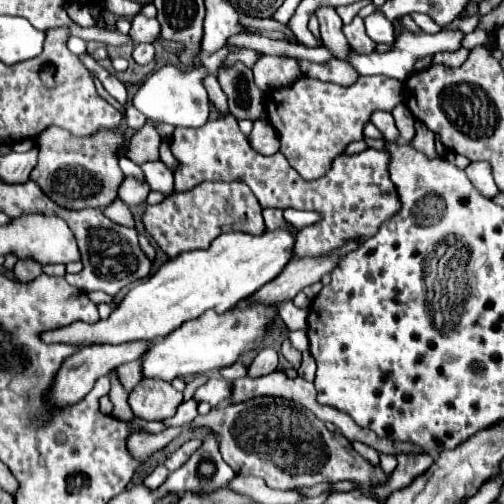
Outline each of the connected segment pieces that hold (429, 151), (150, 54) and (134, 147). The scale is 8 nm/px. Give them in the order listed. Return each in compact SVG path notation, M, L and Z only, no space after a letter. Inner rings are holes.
M418 120L415 121L414 127L416 134L411 141L411 145L428 158L439 157L435 149L435 134Z
M144 43L144 45L134 47L132 57L134 57L134 61L136 61L138 65L146 65L146 63L154 61L154 45L146 45L146 43Z
M146 121L146 125L138 129L136 135L130 139L126 157L132 159L136 165L158 161L160 159L158 147L160 147L160 135L156 129L156 121Z

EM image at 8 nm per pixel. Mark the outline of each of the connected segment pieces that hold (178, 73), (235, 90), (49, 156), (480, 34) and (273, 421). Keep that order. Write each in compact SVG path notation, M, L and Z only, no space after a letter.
M226 47L200 61L200 67L194 69L180 69L174 65L166 65L160 71L152 73L134 95L134 107L144 113L148 119L156 119L160 123L170 123L176 127L202 127L210 115L210 101L204 89L204 77L214 73L223 59L228 55Z
M234 63L234 67L220 67L218 69L218 81L228 95L228 107L230 113L240 119L264 119L266 111L262 105L264 93L254 83L252 69L244 63Z
M48 127L42 131L38 139L38 163L30 173L30 179L40 185L40 189L58 205L66 209L86 209L86 207L108 207L118 197L118 187L122 185L122 171L118 165L118 157L126 147L126 139L118 131L102 129L90 137L74 137L60 127Z
M476 29L476 31L468 33L468 35L464 35L462 47L472 49L476 46L482 45L482 43L486 43L486 41L492 41L492 39L496 39L494 33L490 33L490 31L482 31L482 29Z
M254 397L250 401L222 407L218 413L198 415L187 427L214 431L214 435L218 435L222 457L234 473L260 477L272 489L290 491L296 487L310 487L326 481L338 483L344 479L362 487L386 481L382 469L366 463L344 435L338 431L330 433L310 409L290 399Z

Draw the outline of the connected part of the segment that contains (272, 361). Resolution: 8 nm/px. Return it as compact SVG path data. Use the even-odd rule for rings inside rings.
M260 349L258 355L254 357L252 365L248 367L248 375L262 377L262 375L276 371L276 367L278 367L278 353L274 349Z

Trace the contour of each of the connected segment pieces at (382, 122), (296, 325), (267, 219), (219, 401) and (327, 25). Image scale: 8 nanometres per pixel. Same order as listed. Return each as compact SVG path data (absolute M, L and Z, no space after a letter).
M376 111L376 113L372 113L370 121L382 131L382 135L384 135L386 141L390 141L390 139L398 139L398 141L400 141L400 133L398 133L398 129L396 129L396 123L394 123L392 113Z
M292 300L278 305L279 316L290 331L307 329L308 311L298 308Z
M264 209L264 223L266 231L276 231L278 227L286 227L286 219L282 217L280 209Z
M212 377L206 385L198 387L194 393L196 401L206 401L212 407L228 405L230 403L230 381L224 377Z
M318 7L316 17L320 21L320 37L322 37L324 45L334 53L334 57L346 59L350 45L342 33L342 19L338 19L336 9L334 7Z

